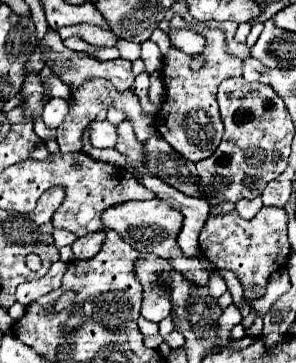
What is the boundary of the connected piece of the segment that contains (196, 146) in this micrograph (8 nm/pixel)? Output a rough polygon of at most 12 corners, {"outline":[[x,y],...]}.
{"outline":[[205,27],[205,67],[173,47],[155,127],[193,163],[221,143],[219,83],[241,77],[223,31]]}

